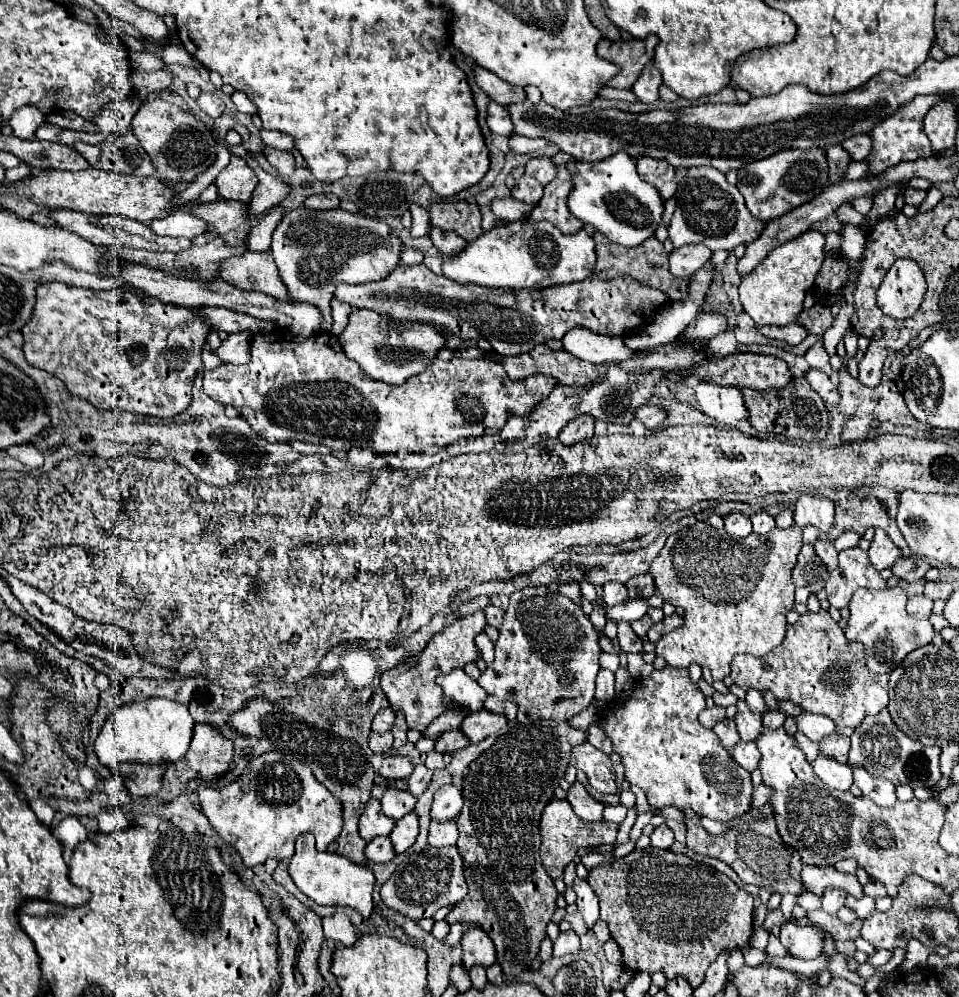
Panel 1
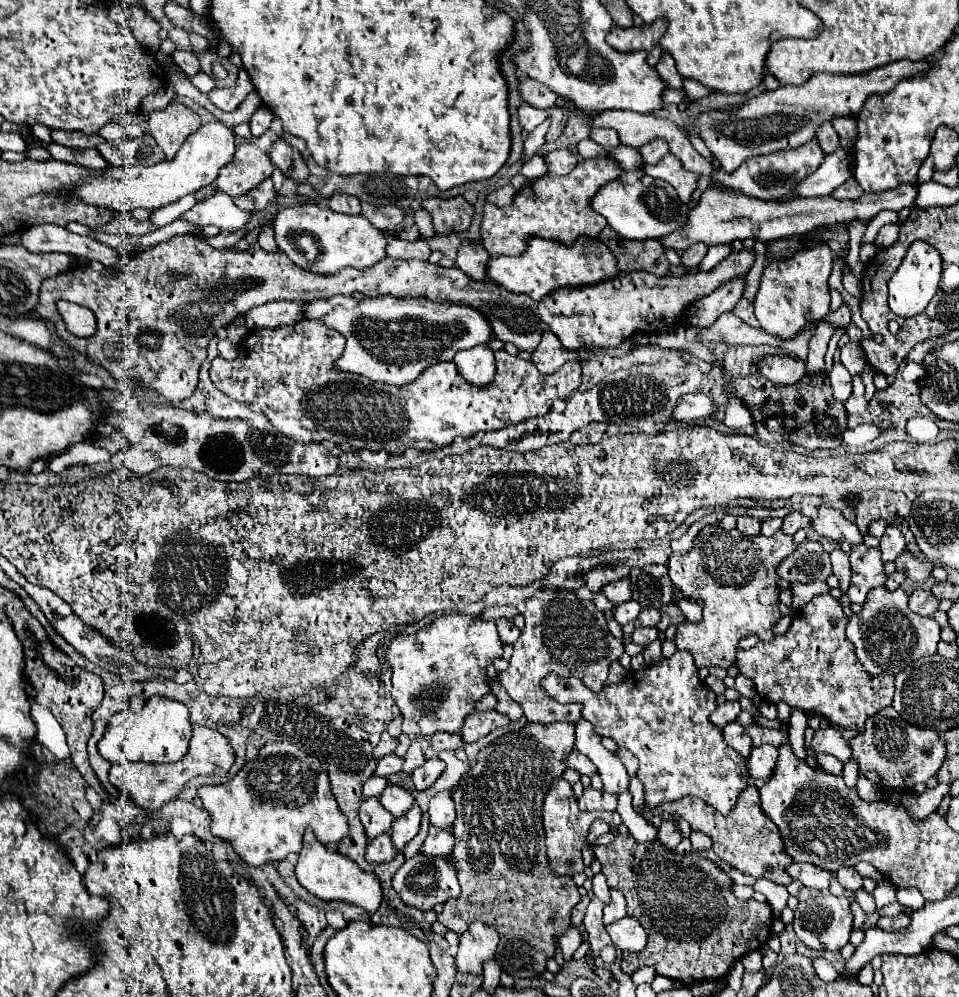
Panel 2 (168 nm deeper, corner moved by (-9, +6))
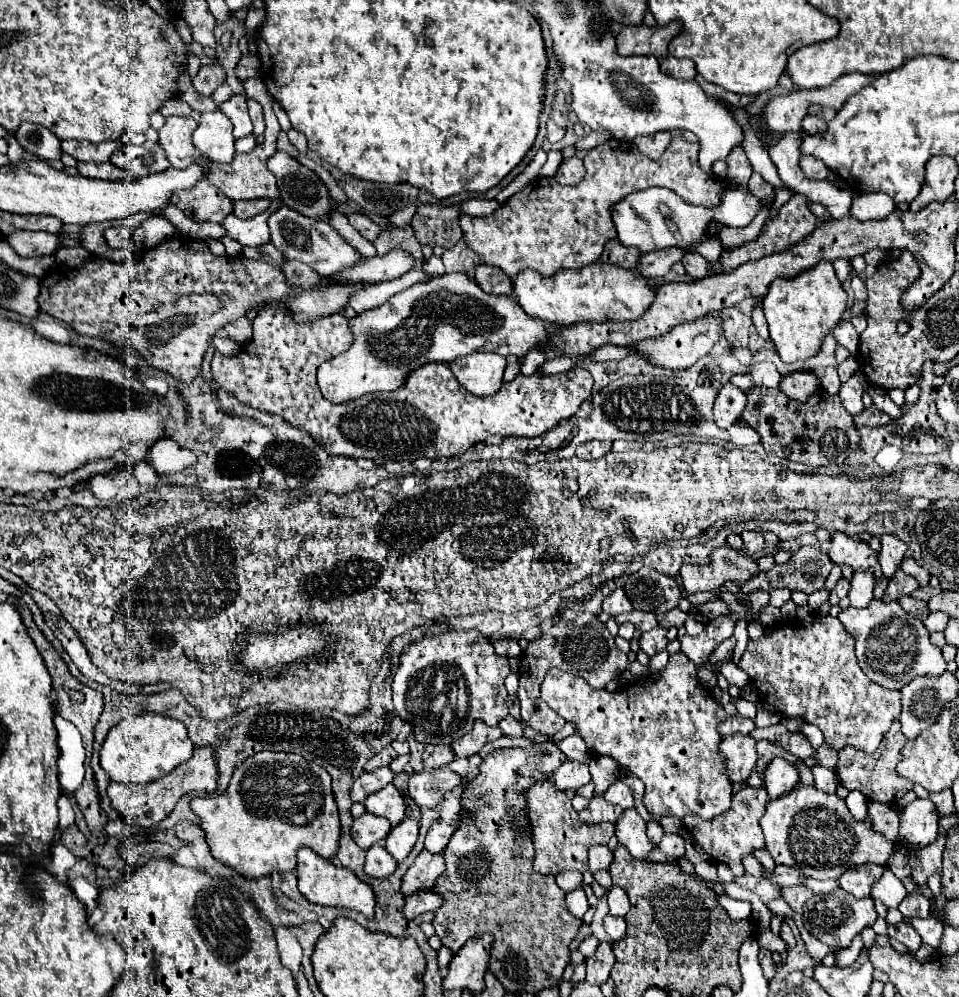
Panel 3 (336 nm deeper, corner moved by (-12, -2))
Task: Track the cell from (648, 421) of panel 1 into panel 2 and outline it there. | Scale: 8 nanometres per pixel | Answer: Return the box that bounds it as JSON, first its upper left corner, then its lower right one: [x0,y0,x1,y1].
[673,394,717,420]

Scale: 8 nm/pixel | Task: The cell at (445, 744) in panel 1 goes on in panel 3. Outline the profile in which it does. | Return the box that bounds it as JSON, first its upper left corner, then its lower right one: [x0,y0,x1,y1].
[424,746,454,768]

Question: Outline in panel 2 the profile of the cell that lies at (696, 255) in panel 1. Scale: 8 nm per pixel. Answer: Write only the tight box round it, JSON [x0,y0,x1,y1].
[681,244,707,266]

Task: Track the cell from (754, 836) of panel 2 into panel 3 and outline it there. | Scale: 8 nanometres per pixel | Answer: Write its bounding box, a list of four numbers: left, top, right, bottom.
[684,786,768,876]

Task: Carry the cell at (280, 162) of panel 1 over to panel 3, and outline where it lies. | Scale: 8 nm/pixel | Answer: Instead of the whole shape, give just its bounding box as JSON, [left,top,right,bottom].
[268,152,330,218]

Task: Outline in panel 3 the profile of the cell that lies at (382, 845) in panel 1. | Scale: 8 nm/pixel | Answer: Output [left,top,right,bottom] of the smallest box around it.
[364,844,396,878]

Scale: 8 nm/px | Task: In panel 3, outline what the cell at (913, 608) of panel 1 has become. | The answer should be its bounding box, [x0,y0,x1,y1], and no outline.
[900,596,930,620]

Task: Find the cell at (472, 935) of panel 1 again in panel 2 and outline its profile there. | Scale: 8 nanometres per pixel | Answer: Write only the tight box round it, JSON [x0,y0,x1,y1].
[455,922,499,974]

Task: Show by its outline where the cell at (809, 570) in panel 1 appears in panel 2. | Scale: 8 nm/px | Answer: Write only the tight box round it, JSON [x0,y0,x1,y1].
[775,542,831,582]

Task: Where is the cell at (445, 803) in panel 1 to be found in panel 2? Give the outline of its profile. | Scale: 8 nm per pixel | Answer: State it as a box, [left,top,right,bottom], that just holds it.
[429,792,455,830]

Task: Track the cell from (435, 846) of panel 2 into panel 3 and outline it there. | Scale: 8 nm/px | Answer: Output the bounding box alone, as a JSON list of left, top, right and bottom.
[402,850,446,894]

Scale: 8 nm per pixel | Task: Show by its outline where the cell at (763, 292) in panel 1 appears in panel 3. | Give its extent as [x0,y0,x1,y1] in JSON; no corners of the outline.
[762,260,846,362]

